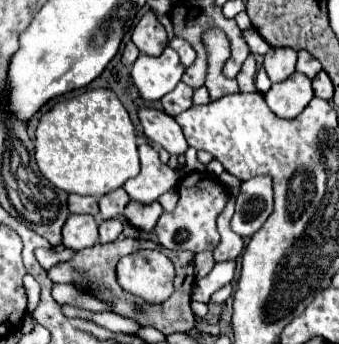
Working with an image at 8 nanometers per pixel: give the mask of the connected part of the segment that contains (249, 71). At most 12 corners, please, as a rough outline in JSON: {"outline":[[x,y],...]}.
{"outline":[[249,55],[237,75],[243,93],[255,91],[255,57]]}

